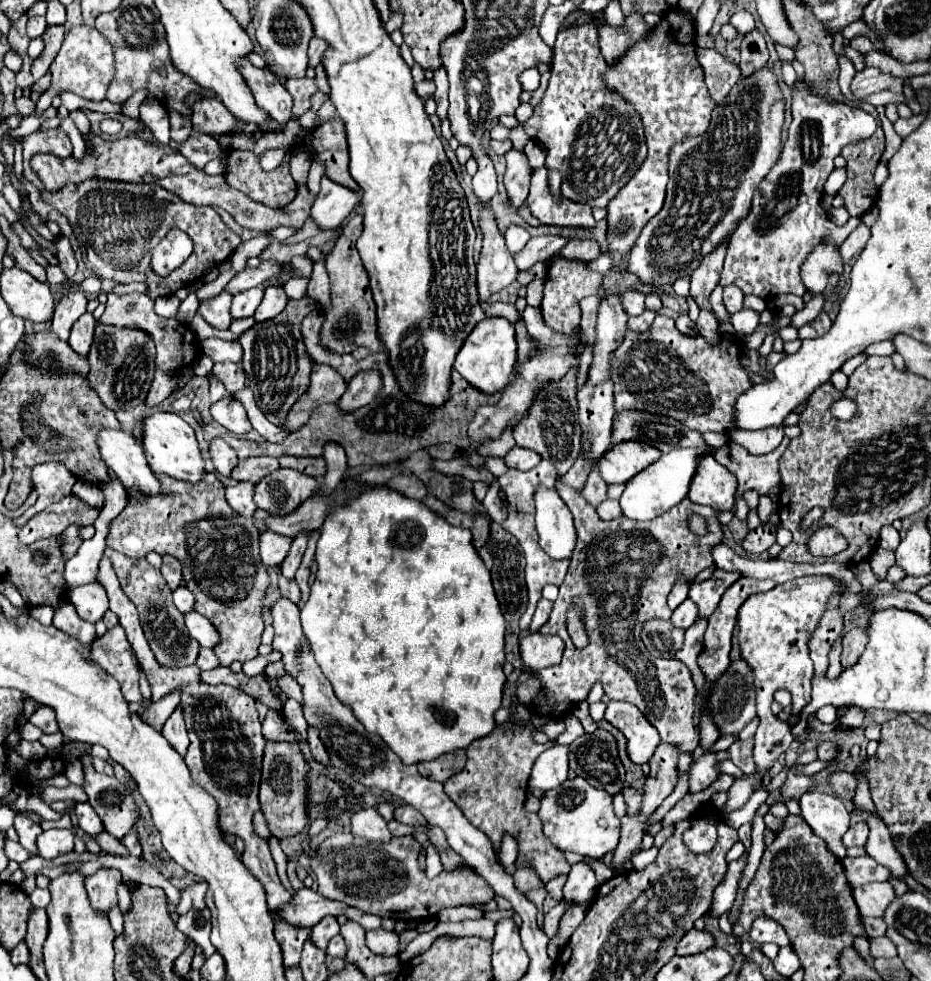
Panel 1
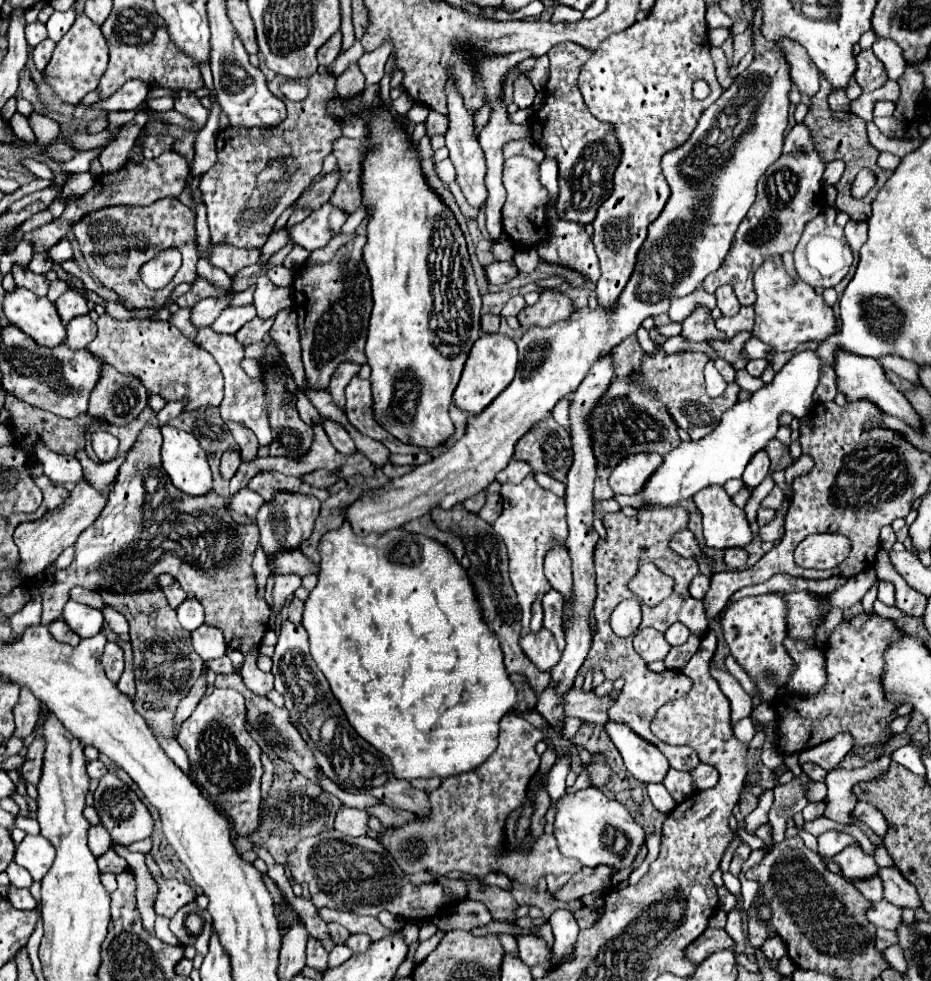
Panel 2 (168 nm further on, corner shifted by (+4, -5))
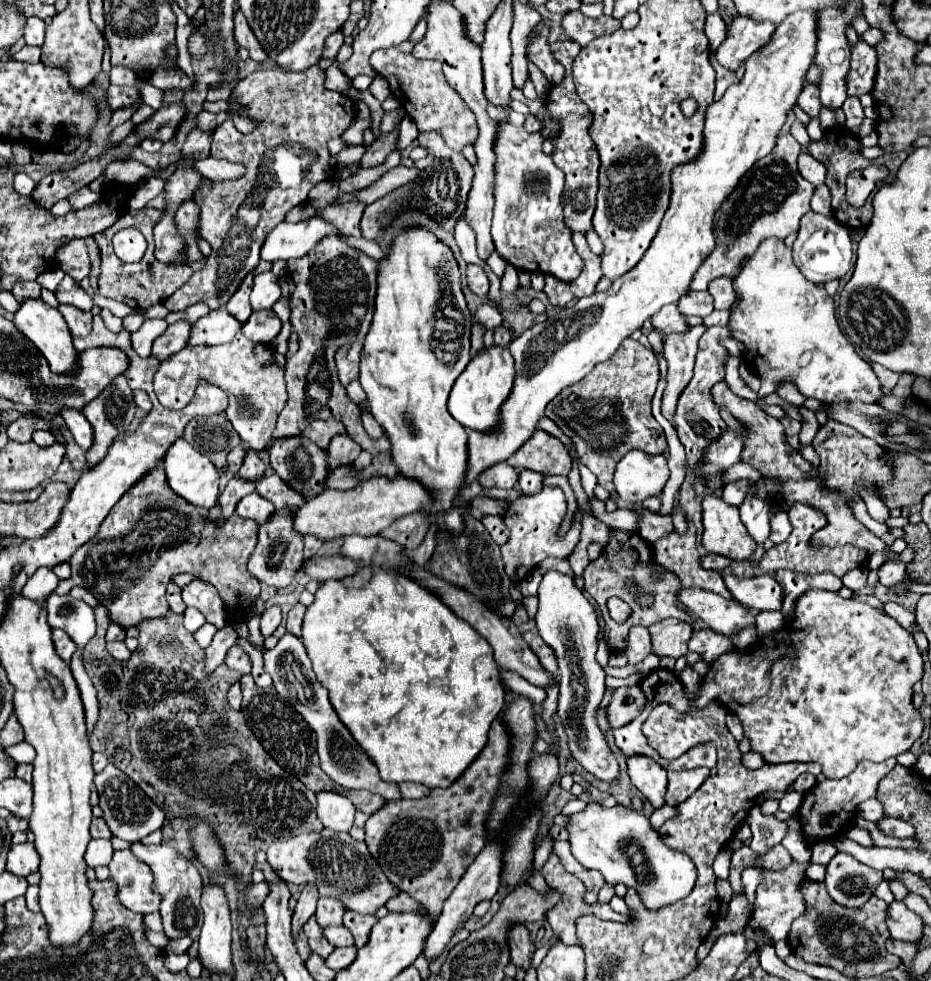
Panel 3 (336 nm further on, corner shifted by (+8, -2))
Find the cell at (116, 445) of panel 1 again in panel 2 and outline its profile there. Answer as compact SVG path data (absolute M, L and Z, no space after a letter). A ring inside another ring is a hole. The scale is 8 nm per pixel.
M96 430L90 436L92 442L92 450L96 452L100 462L108 462L112 458L116 458L116 450L118 450L118 438L114 438L110 432L106 430Z

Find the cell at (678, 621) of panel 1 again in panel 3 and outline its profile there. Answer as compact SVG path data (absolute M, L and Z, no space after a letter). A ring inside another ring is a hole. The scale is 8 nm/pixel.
M666 619L660 623L654 623L648 627L652 635L652 649L658 657L678 657L685 656L688 664L692 665L702 660L697 653L688 651L688 639L692 635L692 629L678 619Z

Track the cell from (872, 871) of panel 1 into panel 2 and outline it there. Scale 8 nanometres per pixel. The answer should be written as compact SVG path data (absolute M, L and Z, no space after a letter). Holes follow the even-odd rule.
M872 878L870 880L870 884L868 884L868 880L864 880L864 884L858 884L856 886L870 902L880 902L882 898L884 898L884 888L882 888L882 880L880 878Z

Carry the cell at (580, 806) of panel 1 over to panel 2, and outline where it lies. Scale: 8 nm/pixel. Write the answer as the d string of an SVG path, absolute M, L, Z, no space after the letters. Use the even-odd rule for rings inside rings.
M584 788L576 794L566 794L556 804L558 814L554 822L554 836L558 840L558 848L564 856L580 860L584 866L596 868L600 864L622 870L630 868L640 846L646 840L642 826L632 818L628 808L616 800L606 798L598 788ZM620 830L628 838L628 846L622 854L612 852L612 832Z

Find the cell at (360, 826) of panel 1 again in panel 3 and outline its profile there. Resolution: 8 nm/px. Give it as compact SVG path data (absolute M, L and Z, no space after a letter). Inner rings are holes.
M332 791L318 793L318 807L316 807L316 811L318 811L318 819L328 829L350 831L352 825L354 825L356 807L344 795L338 795L338 793L332 793Z

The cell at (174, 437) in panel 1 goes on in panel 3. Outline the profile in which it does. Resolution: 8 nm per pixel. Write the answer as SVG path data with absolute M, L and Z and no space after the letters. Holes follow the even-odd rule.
M180 437L170 445L168 455L164 457L164 469L166 469L168 485L176 495L184 497L188 503L198 505L198 507L206 507L206 509L214 507L214 503L218 499L218 477L220 477L220 473L210 463L210 459L206 455L198 453L192 445L188 445L188 441L184 441Z

